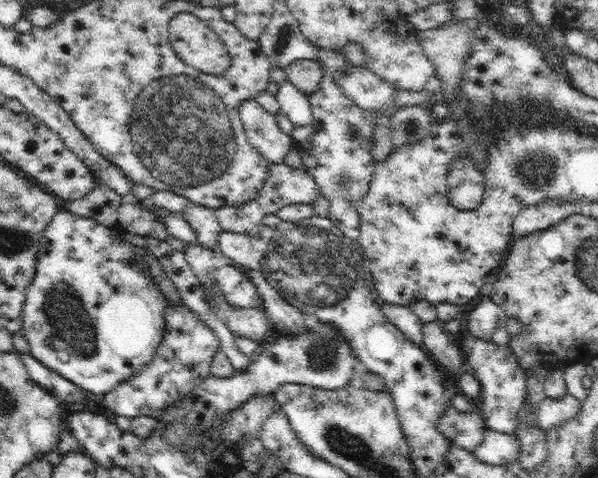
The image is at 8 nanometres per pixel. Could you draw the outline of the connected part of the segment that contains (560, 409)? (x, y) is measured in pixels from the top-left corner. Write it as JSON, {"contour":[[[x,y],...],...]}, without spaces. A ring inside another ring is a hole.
{"contour":[[[566,393],[560,399],[547,397],[539,403],[537,409],[538,426],[545,432],[554,427],[560,427],[562,423],[572,421],[576,413],[580,413],[581,401],[578,398]]]}

